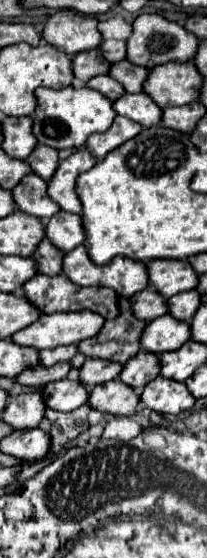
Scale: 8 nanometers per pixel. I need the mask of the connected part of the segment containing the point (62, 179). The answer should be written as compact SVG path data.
M86 146L78 148L70 158L60 162L54 178L48 182L48 196L56 204L60 204L62 210L80 214L82 204L80 204L80 196L76 196L76 180L84 170L96 166L96 162L98 160L92 156L92 152L88 152Z

